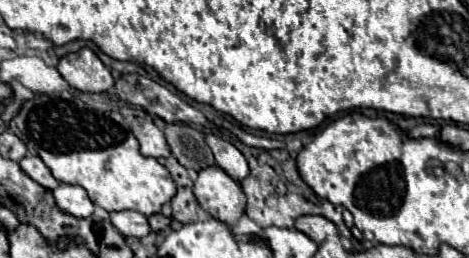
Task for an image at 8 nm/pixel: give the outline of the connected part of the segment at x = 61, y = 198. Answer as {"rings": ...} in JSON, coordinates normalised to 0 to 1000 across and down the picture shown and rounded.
{"rings":[[[128,713],[115,736],[115,767],[119,791],[132,822],[145,822],[162,845],[188,845],[200,822],[200,791],[188,767],[183,736],[171,721],[154,721],[154,713]]]}

